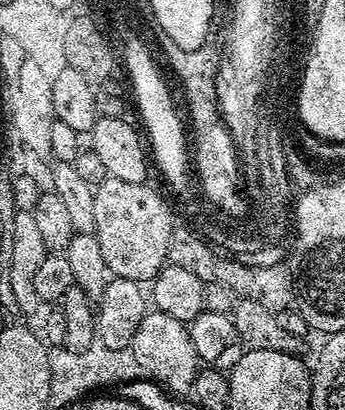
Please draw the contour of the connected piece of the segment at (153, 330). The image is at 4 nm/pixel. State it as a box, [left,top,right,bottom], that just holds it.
[131,310,199,394]

